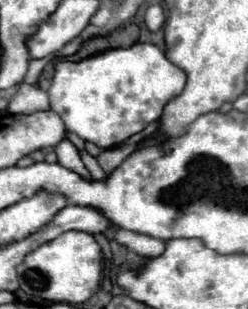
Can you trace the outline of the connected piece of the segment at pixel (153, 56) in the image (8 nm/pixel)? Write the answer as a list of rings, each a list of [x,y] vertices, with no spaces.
[[[135,43],[127,49],[107,49],[81,61],[63,59],[55,63],[55,77],[48,90],[49,110],[63,119],[67,131],[77,133],[83,141],[113,149],[157,121],[165,105],[181,95],[185,83],[187,73],[171,63],[157,45]]]

